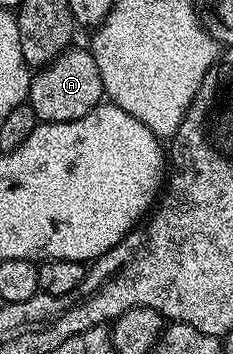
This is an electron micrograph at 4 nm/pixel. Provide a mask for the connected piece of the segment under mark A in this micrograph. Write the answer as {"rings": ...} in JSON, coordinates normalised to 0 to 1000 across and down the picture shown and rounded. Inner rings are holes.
{"rings":[[[309,130],[283,147],[262,150],[219,184],[137,212],[112,291],[133,297],[142,322],[159,322],[159,333],[180,347],[292,350],[330,333],[365,333],[365,322],[382,322],[382,311],[416,302],[446,271],[433,198],[416,198],[416,175],[399,164],[399,153],[369,133]]]}

